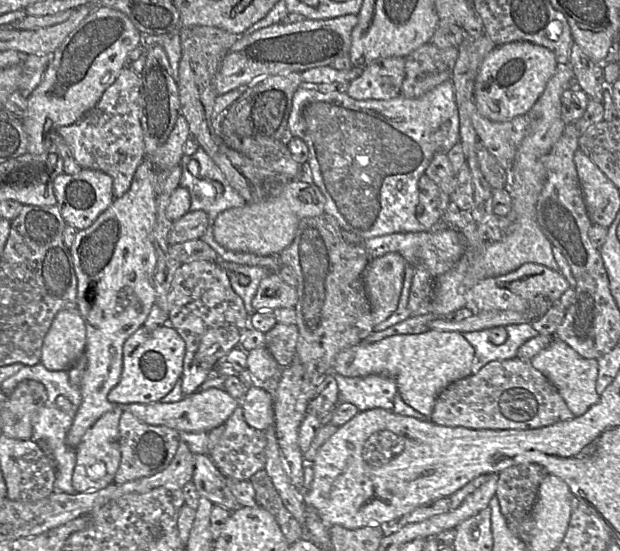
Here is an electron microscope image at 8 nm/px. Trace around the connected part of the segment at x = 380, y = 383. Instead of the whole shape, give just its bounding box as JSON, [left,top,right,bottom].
[333,373,397,411]

